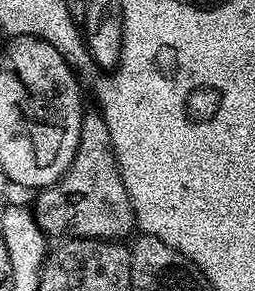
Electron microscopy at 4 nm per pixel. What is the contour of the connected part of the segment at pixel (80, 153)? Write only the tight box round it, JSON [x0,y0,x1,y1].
[33,110,135,240]

